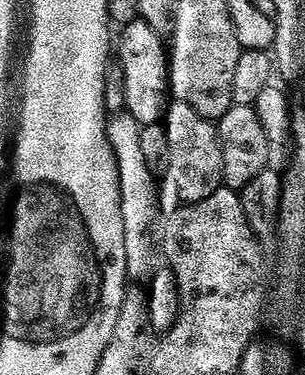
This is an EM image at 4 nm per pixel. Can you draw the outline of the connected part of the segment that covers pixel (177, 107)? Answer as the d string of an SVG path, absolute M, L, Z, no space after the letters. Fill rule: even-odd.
M172 100L164 113L162 125L169 139L169 165L166 172L180 202L200 201L205 195L213 195L223 185L221 143L216 122L197 115L189 103Z

